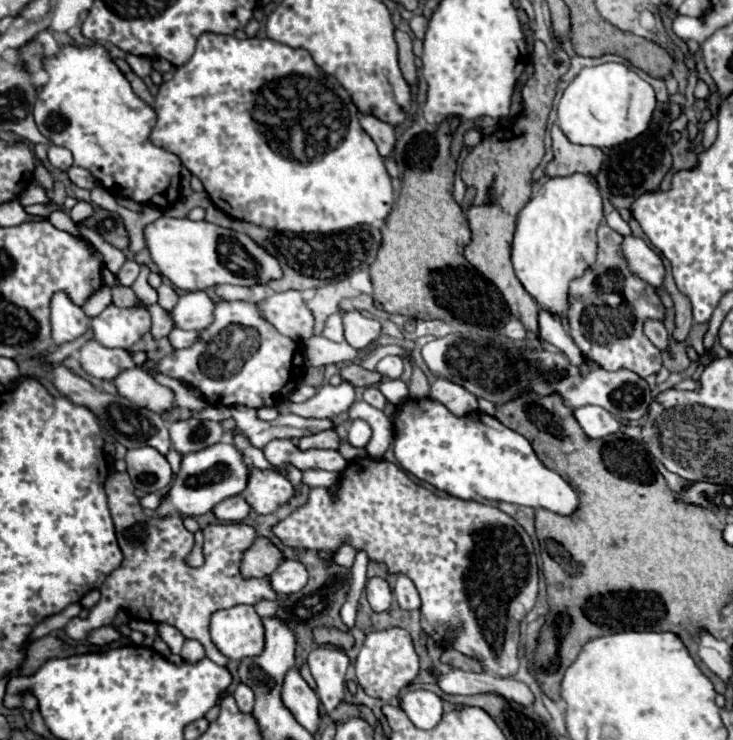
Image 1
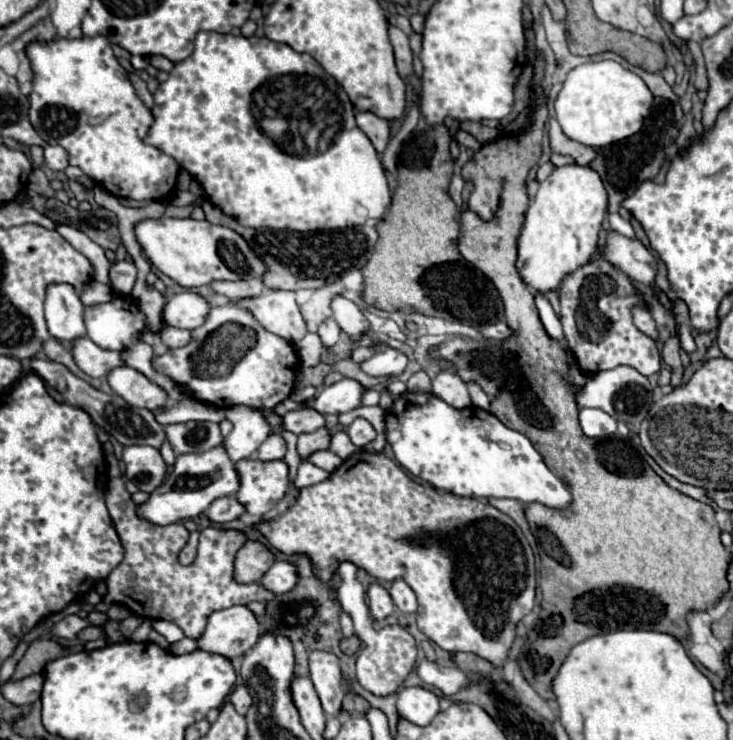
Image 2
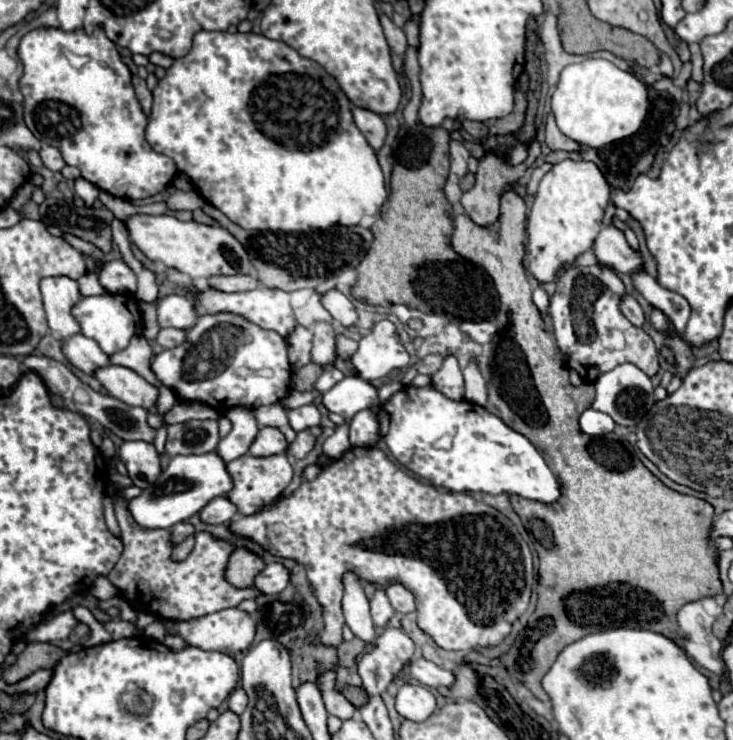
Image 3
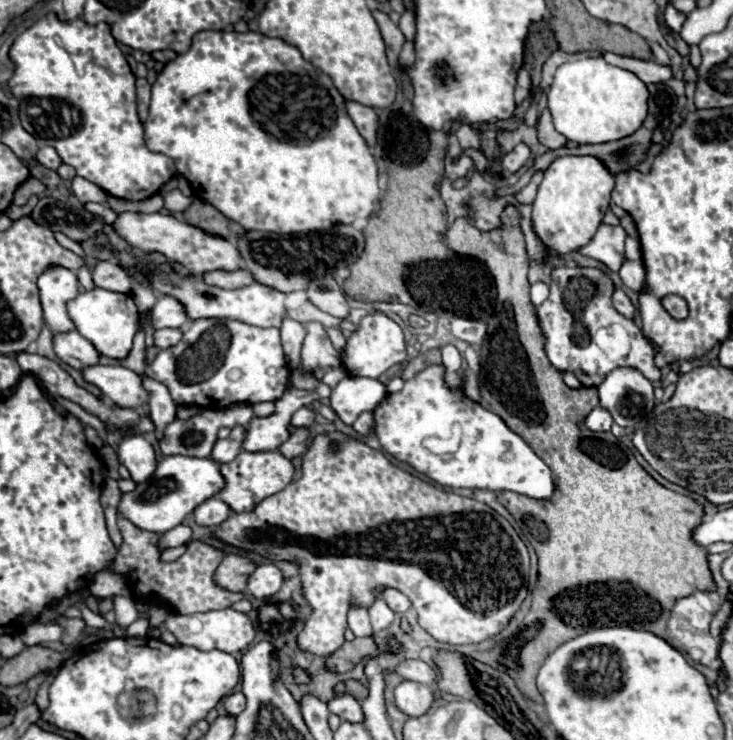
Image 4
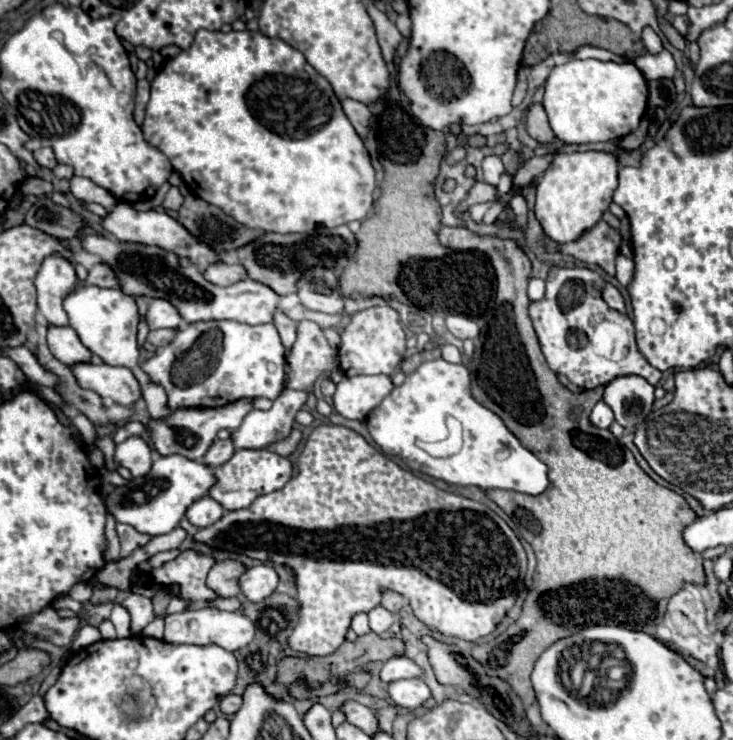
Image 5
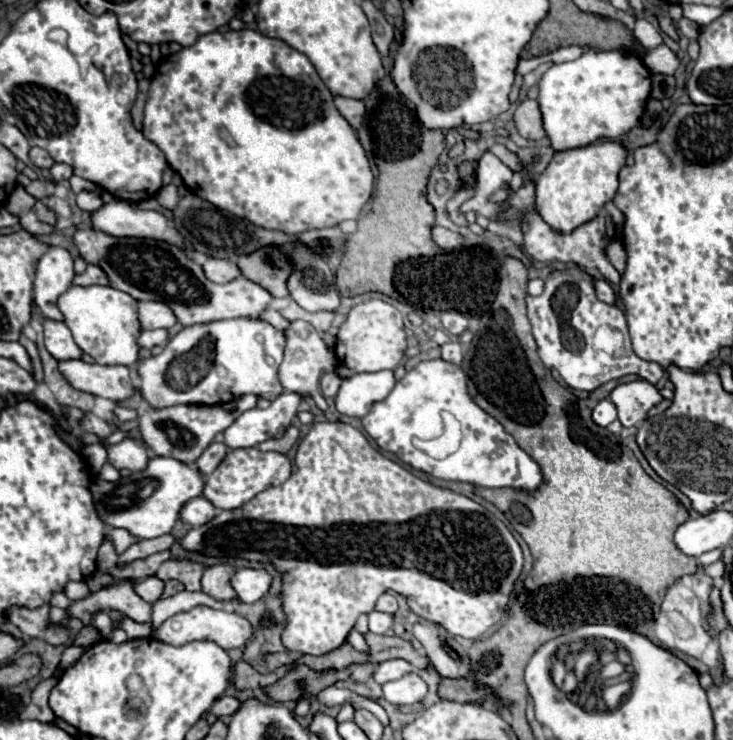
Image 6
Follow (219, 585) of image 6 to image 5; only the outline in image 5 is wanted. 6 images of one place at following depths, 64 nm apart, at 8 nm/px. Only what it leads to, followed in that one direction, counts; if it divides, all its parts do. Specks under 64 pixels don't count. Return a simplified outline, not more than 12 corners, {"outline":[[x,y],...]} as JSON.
{"outline":[[236,560],[212,566],[206,586],[222,598],[240,594],[238,578],[246,570]]}

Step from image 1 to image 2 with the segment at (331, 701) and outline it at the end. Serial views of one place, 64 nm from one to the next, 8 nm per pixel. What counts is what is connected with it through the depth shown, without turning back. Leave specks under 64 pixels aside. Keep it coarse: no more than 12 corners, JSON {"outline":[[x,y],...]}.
{"outline":[[310,654],[310,678],[324,712],[342,716],[340,660]]}

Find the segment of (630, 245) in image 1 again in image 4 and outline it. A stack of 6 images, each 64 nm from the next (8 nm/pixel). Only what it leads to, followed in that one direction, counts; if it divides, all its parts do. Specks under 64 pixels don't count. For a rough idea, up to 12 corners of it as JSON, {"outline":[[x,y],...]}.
{"outline":[[600,224],[578,252],[618,272],[624,262],[626,232]]}

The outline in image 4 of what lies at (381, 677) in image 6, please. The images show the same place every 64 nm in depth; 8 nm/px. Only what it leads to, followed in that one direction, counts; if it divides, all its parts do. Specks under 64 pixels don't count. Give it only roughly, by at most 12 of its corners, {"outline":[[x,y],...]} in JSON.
{"outline":[[402,660],[396,670],[400,678],[432,684],[436,670],[422,660]]}

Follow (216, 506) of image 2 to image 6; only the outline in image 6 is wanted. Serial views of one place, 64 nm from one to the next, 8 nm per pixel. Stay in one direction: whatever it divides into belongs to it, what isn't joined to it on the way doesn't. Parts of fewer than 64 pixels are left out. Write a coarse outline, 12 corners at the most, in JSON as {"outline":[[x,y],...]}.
{"outline":[[204,496],[188,500],[180,520],[192,528],[210,522],[216,508]]}

